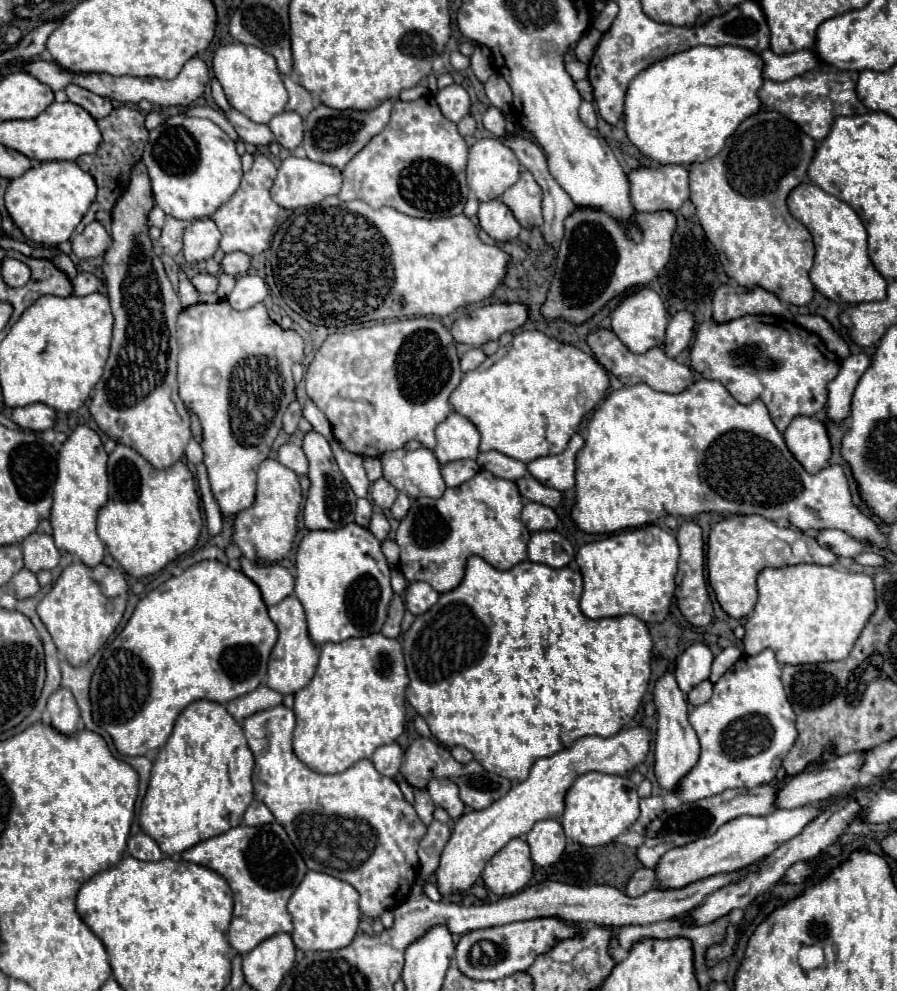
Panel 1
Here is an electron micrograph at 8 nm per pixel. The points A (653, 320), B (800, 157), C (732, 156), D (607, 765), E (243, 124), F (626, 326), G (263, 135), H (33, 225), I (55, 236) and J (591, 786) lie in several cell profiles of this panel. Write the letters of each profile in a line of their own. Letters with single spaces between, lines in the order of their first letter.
A F
B C
D
E G
H I
J

